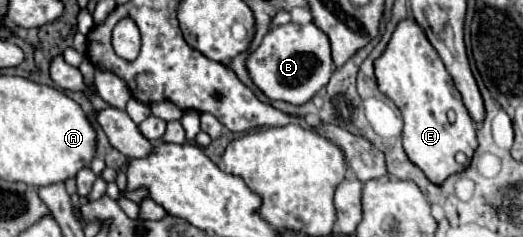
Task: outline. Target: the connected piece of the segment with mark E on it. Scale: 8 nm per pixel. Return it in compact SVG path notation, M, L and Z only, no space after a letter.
M411 17L401 19L373 67L379 91L385 93L403 113L403 149L407 157L433 183L443 183L449 175L463 171L467 165L459 165L455 155L465 153L471 161L473 151L477 149L477 127L421 25Z

